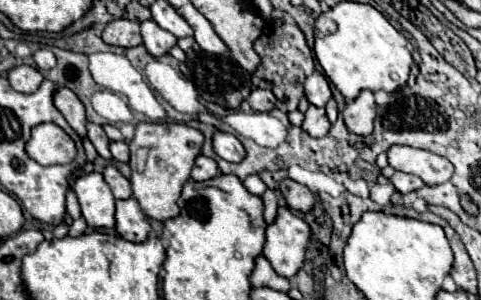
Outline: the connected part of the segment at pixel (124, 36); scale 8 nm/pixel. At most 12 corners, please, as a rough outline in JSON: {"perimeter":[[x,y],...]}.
{"perimeter":[[131,20],[109,22],[103,40],[111,46],[141,44],[139,24]]}

